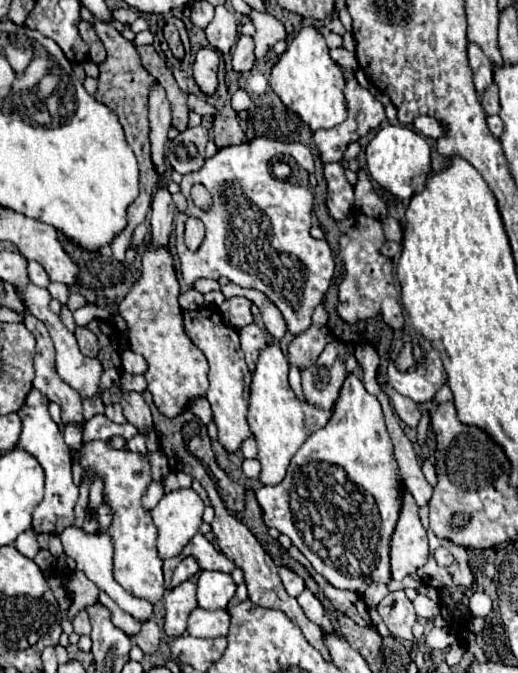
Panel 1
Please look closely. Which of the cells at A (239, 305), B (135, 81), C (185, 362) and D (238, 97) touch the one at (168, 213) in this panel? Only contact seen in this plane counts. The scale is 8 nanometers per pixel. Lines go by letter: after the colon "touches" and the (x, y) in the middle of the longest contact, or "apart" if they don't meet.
A: apart
B: touches (151, 202)
C: touches (156, 245)
D: apart

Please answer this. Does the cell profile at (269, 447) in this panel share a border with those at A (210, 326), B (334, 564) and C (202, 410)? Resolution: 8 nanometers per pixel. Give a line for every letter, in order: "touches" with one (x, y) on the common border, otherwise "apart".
A: touches (248, 407)
B: touches (296, 452)
C: apart

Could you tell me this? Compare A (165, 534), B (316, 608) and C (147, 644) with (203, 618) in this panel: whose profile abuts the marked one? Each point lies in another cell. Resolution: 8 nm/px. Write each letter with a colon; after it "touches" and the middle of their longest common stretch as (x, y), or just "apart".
A: apart
B: apart
C: apart

